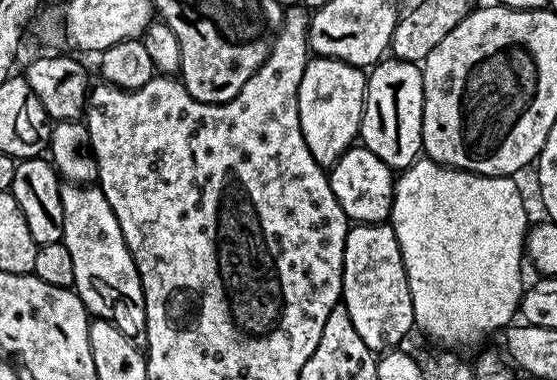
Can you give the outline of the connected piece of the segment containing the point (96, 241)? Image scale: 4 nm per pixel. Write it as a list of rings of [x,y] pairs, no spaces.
[[[93,183],[87,185],[62,184],[63,243],[75,266],[72,288],[86,311],[98,321],[113,323],[123,335],[137,339],[147,327],[145,296],[131,251],[123,239],[119,219],[111,211],[111,203],[103,191]]]

